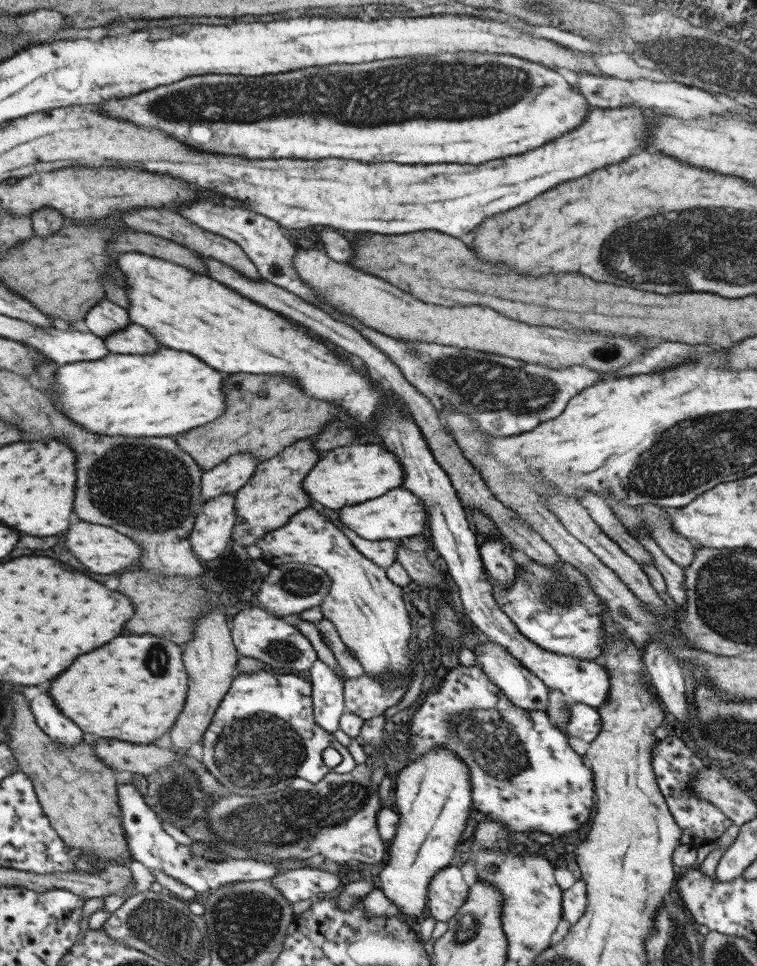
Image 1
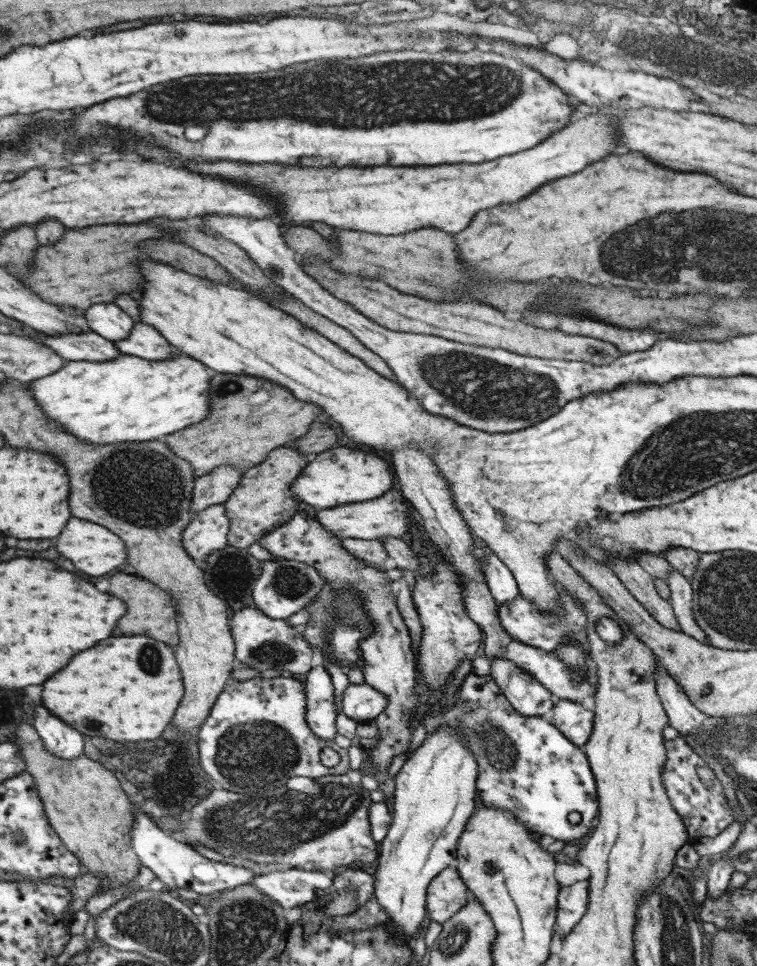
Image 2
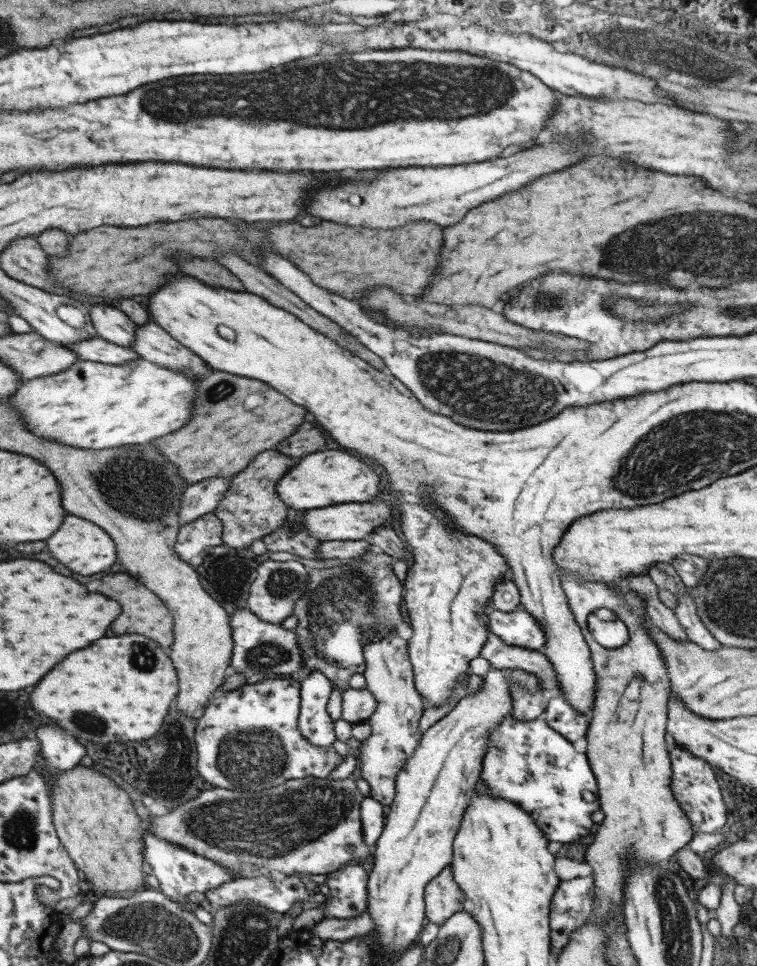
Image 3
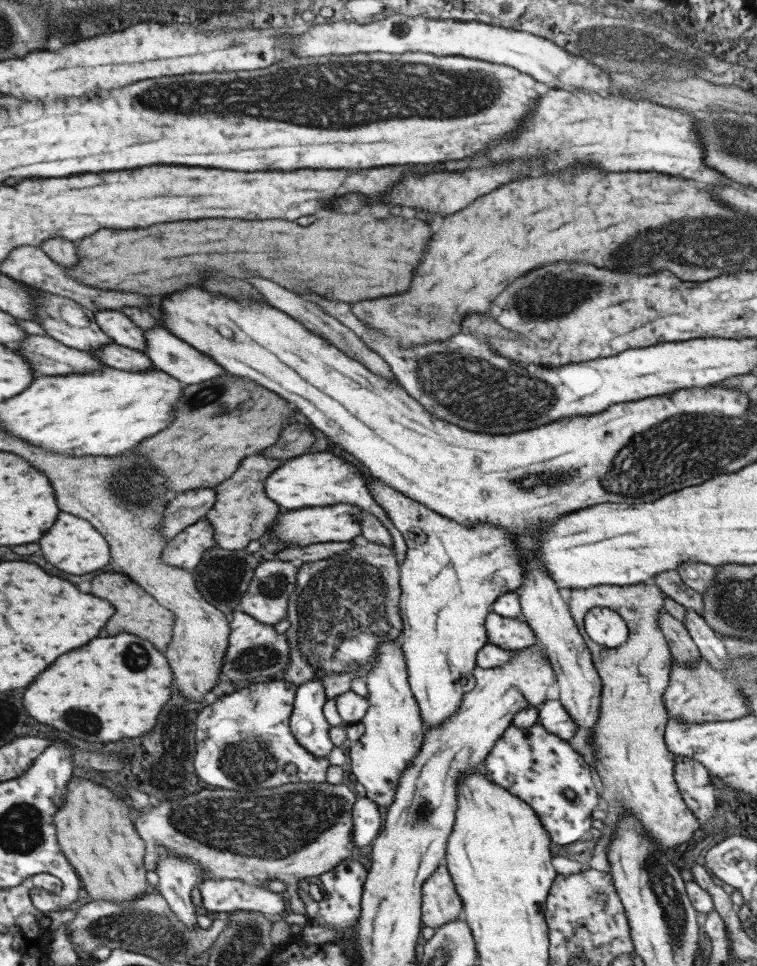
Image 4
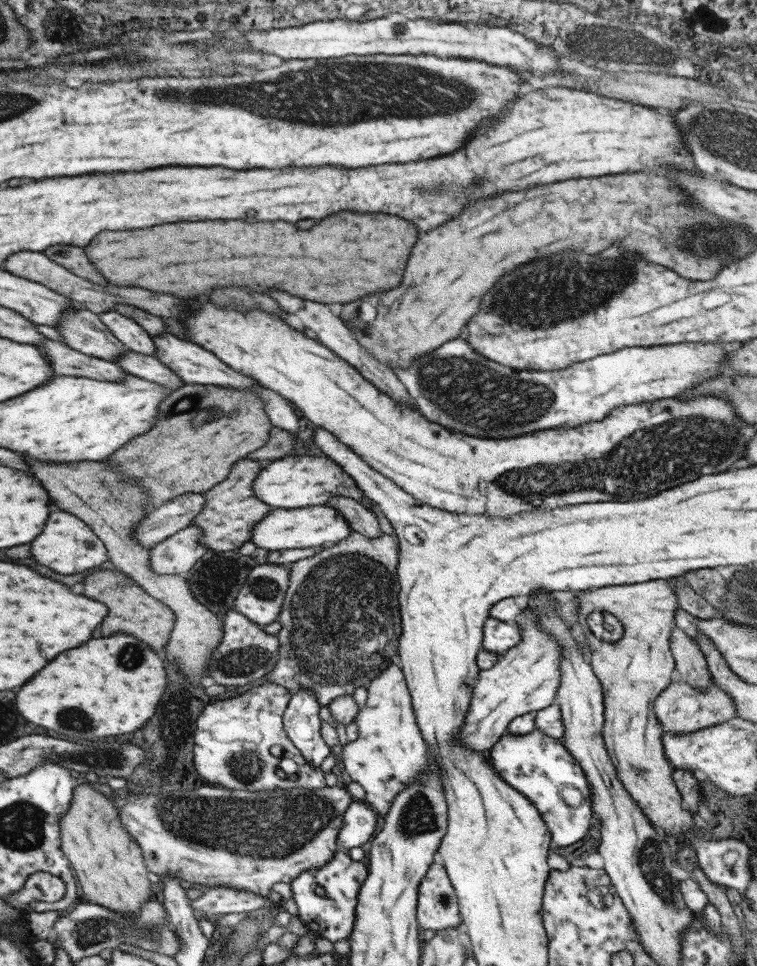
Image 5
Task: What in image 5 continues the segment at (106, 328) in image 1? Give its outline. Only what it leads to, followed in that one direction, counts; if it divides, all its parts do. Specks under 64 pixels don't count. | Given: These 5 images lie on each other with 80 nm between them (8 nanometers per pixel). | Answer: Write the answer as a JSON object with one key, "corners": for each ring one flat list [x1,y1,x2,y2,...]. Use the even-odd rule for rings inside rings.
{"corners":[[117,311,98,314,107,330,129,351,154,356,154,344,150,337,133,320,121,316]]}

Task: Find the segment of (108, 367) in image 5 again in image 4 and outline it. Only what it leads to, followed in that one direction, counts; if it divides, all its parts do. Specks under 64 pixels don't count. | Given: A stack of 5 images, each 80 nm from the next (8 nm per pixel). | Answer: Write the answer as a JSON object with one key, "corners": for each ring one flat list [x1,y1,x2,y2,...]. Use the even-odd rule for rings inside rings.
{"corners":[[27,335,20,341,13,341,6,343,11,347,18,347,22,349,22,352,26,353,26,359,30,361,30,368,34,369,38,375,66,375,71,373,86,373,89,371,96,371,105,364,100,362,87,351,78,351,63,343,57,342,47,335]]}

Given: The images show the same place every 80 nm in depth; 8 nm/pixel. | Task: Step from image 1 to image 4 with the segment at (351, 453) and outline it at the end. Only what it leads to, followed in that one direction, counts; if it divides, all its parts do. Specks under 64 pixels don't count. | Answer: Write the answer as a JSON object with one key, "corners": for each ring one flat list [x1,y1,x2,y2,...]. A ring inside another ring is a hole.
{"corners":[[331,452,303,453,280,461,280,465,265,479,263,492,280,510,293,511,308,507,331,506,339,503,356,505,385,526,391,536,392,552,398,566,401,566,406,546,401,533,395,529,385,512,379,508,367,490,366,480,354,465]]}

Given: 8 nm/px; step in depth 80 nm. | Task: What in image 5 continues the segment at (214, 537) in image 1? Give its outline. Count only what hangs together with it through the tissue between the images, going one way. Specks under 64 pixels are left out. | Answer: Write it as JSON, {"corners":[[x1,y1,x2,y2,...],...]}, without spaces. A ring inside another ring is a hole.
{"corners":[[188,526,154,544,149,552,149,570,185,576,207,549,199,542,200,537,197,526]]}

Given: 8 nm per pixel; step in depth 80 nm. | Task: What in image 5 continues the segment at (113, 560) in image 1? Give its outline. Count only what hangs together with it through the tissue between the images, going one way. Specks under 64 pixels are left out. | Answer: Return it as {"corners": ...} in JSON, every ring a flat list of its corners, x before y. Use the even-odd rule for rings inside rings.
{"corners":[[57,510,55,516,51,516,51,524,47,524,47,532,43,532,43,536,39,536,35,544,31,544,31,554,39,564,51,568,57,574,77,574,83,570,91,570,108,558,101,540,89,528,79,518]]}

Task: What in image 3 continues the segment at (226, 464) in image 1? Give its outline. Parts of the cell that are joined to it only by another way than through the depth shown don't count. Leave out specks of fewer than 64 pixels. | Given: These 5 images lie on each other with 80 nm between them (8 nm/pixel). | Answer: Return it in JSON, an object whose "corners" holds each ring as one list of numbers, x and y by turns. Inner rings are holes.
{"corners":[[211,477,185,487,181,493,179,511,177,511,179,528,212,512,223,499,228,484,229,478]]}

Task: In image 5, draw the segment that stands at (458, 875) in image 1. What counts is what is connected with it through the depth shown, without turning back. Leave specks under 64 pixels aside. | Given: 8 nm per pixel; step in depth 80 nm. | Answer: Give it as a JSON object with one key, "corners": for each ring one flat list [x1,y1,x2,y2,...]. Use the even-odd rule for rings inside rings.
{"corners":[[429,864,426,875,420,880,417,891,416,921,419,928,433,932,456,927,460,923,458,900,443,865]]}

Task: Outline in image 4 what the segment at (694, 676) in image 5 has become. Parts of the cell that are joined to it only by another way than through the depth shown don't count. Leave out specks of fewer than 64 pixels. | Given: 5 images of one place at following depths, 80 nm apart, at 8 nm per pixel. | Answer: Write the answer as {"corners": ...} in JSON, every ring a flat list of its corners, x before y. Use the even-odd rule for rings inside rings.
{"corners":[[667,611,658,614,659,631,664,636,675,665,692,669,701,658,684,625]]}

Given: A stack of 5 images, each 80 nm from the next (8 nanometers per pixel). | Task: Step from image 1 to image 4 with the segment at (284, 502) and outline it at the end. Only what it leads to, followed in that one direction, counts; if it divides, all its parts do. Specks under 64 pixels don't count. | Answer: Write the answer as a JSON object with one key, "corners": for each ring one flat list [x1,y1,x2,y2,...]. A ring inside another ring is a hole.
{"corners":[[261,452,247,455,239,462,231,476,215,485,215,503,203,518,211,524,213,540,217,547,225,550,245,549,251,540,260,540,269,525,277,519,279,506,265,496,263,486,265,479,280,465,280,461]]}

